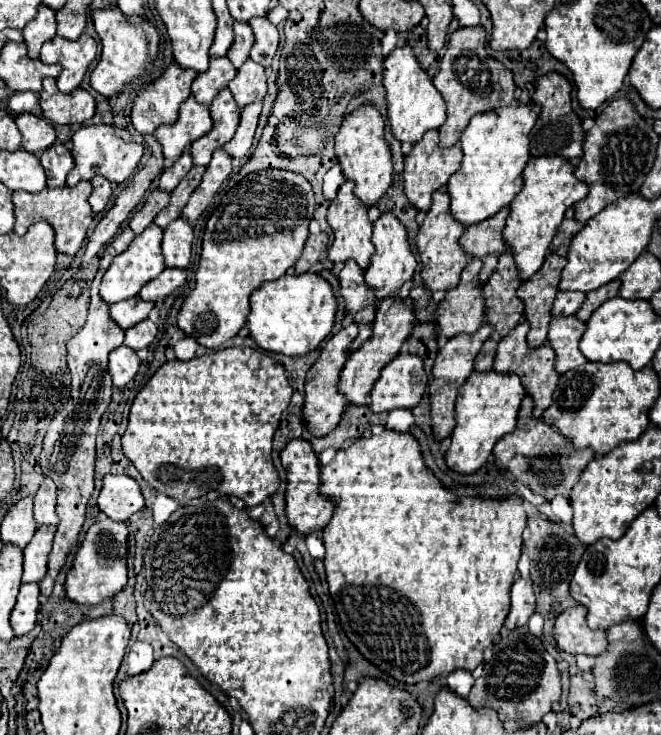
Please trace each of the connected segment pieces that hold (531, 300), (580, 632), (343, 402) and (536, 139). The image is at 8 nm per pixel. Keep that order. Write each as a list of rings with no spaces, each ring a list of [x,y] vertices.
[[[549,252],[541,270],[525,280],[517,290],[517,296],[525,302],[525,318],[531,322],[531,330],[527,334],[527,342],[531,348],[537,348],[547,340],[551,308],[559,292],[559,276],[565,264],[567,258]]]
[[[581,604],[559,614],[553,634],[557,646],[569,654],[599,656],[607,648],[605,630],[591,630],[587,626],[587,608]]]
[[[349,324],[341,332],[337,332],[335,336],[331,336],[327,340],[327,344],[325,344],[319,360],[307,372],[303,416],[305,416],[305,424],[309,426],[309,430],[313,434],[317,434],[317,436],[329,434],[339,424],[341,414],[343,414],[343,410],[347,406],[347,396],[339,392],[339,378],[341,378],[341,370],[343,370],[343,364],[345,364],[347,354],[349,354],[349,344],[355,340],[357,334],[359,334],[359,326],[357,324]]]
[[[547,72],[535,80],[533,102],[541,106],[537,124],[531,130],[531,154],[533,156],[565,156],[569,160],[583,156],[585,130],[581,128],[581,118],[571,108],[571,84],[565,76],[557,72]]]

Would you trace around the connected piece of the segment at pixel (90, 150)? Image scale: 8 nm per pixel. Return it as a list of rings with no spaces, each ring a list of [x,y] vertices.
[[[87,126],[81,128],[73,134],[73,158],[75,158],[75,168],[67,176],[67,186],[77,186],[81,180],[91,180],[93,192],[89,196],[89,204],[95,214],[103,212],[109,204],[111,198],[111,182],[113,184],[123,184],[127,182],[141,156],[143,156],[143,144],[137,144],[131,134],[123,128],[117,126]]]

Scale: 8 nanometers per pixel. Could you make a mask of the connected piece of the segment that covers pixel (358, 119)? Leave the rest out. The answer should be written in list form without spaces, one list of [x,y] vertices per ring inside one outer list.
[[[361,104],[351,114],[345,116],[335,136],[335,154],[343,166],[345,178],[355,182],[355,194],[367,206],[379,202],[379,198],[393,182],[393,156],[385,140],[385,120],[373,104]]]

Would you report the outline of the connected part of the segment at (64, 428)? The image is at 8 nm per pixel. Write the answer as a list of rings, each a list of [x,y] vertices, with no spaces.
[[[125,228],[107,246],[107,250],[101,258],[101,266],[91,284],[91,304],[89,304],[87,322],[67,342],[67,366],[71,372],[71,394],[67,398],[67,404],[57,412],[57,416],[49,424],[45,440],[43,440],[41,470],[45,476],[55,480],[55,484],[57,484],[57,516],[61,520],[57,526],[57,532],[55,532],[53,550],[49,554],[49,570],[47,570],[45,578],[39,582],[41,594],[47,598],[51,596],[55,578],[57,578],[59,570],[63,568],[71,548],[77,544],[77,536],[85,524],[85,508],[93,494],[95,436],[97,436],[99,420],[101,420],[103,412],[107,410],[107,406],[111,402],[111,394],[113,394],[111,376],[107,372],[107,356],[111,350],[115,350],[123,344],[123,330],[117,328],[117,324],[109,320],[109,316],[107,316],[109,306],[103,304],[103,300],[99,296],[99,282],[101,282],[101,276],[105,274],[105,270],[111,266],[113,258],[117,254],[121,254],[123,250],[127,250],[127,246],[131,244],[133,238],[135,238],[135,234],[129,228]]]

